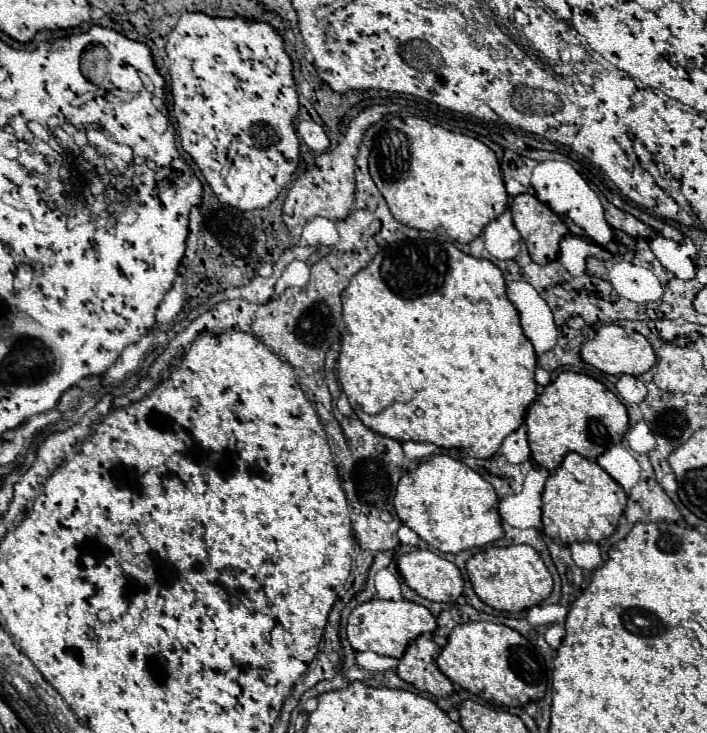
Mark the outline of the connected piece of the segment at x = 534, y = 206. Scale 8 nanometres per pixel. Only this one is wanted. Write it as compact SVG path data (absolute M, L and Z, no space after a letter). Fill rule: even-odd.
M532 193L516 195L510 211L532 259L536 263L556 259L560 241L568 233L568 227L562 223L562 219Z

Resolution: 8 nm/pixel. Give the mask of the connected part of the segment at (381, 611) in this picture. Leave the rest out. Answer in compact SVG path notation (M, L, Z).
M370 599L362 605L358 605L346 625L346 635L350 645L356 651L374 651L380 655L390 655L400 659L408 647L410 641L414 641L422 633L434 633L438 629L436 617L424 607L414 601L386 601L386 599Z

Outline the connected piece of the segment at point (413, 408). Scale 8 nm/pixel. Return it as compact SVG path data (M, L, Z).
M402 239L398 243L388 245L380 253L376 253L374 259L352 277L348 289L342 293L342 318L346 329L342 333L342 351L338 357L338 371L340 371L338 381L340 381L342 391L348 395L348 401L352 409L356 411L356 415L360 417L360 421L366 427L374 429L376 433L382 433L402 443L404 441L428 441L446 449L462 449L472 457L486 459L486 457L492 457L500 449L502 441L522 425L524 413L530 401L536 397L534 347L526 339L520 327L518 311L506 295L506 285L504 285L500 267L488 259L476 259L468 253L462 253L452 243L446 243L446 241L442 243L442 241L432 241L432 239Z

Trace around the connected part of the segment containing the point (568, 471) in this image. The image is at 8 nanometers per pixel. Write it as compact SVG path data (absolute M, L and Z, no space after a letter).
M570 451L562 465L546 479L542 501L544 533L564 545L572 545L576 541L600 541L610 537L624 513L626 493L622 485L616 483L596 461Z

